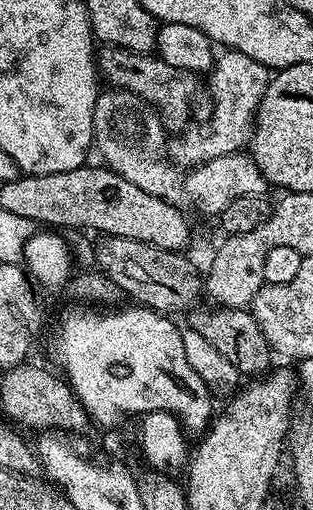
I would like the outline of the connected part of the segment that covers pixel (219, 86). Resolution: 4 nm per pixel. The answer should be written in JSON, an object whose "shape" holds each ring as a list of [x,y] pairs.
{"shape":[[[226,48],[217,55],[210,78],[210,119],[199,126],[190,124],[181,131],[179,138],[168,142],[168,157],[182,168],[193,168],[202,162],[216,160],[216,156],[237,154],[249,143],[258,112],[258,105],[270,83],[271,71],[264,64],[244,56],[244,52]]]}

